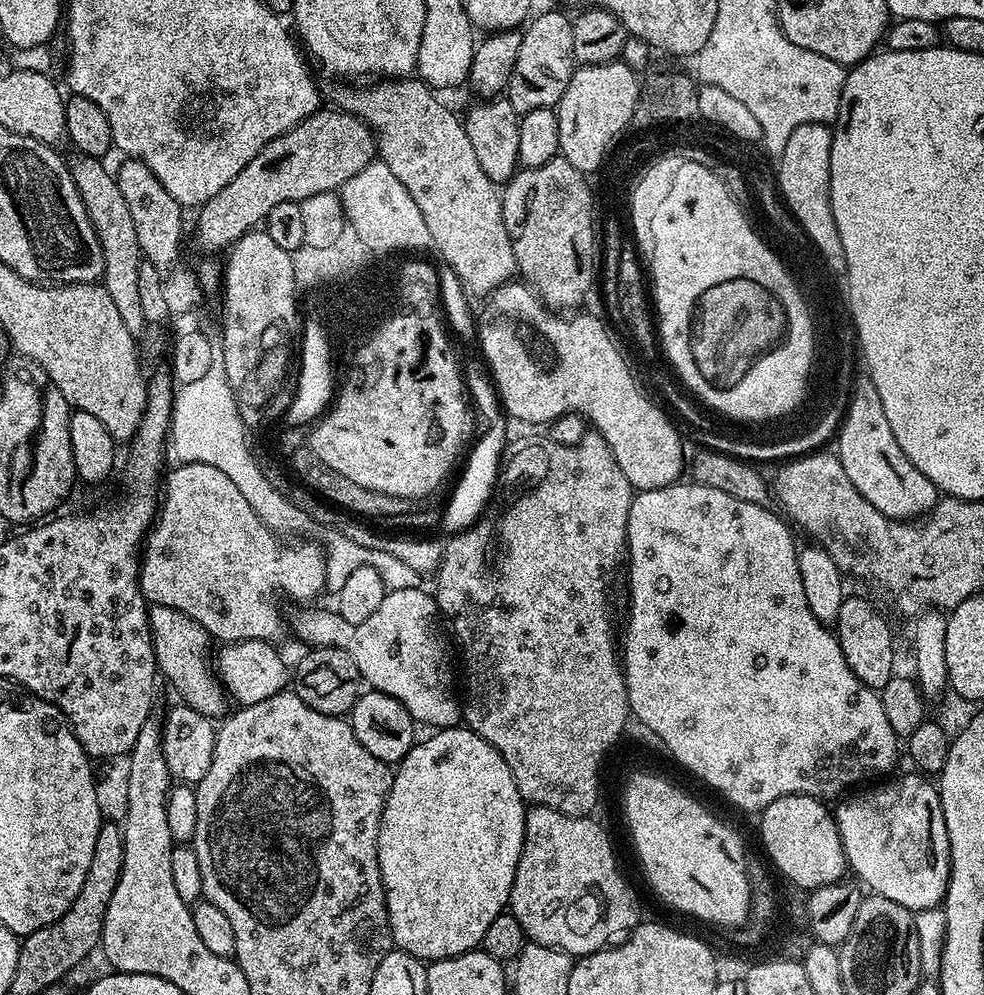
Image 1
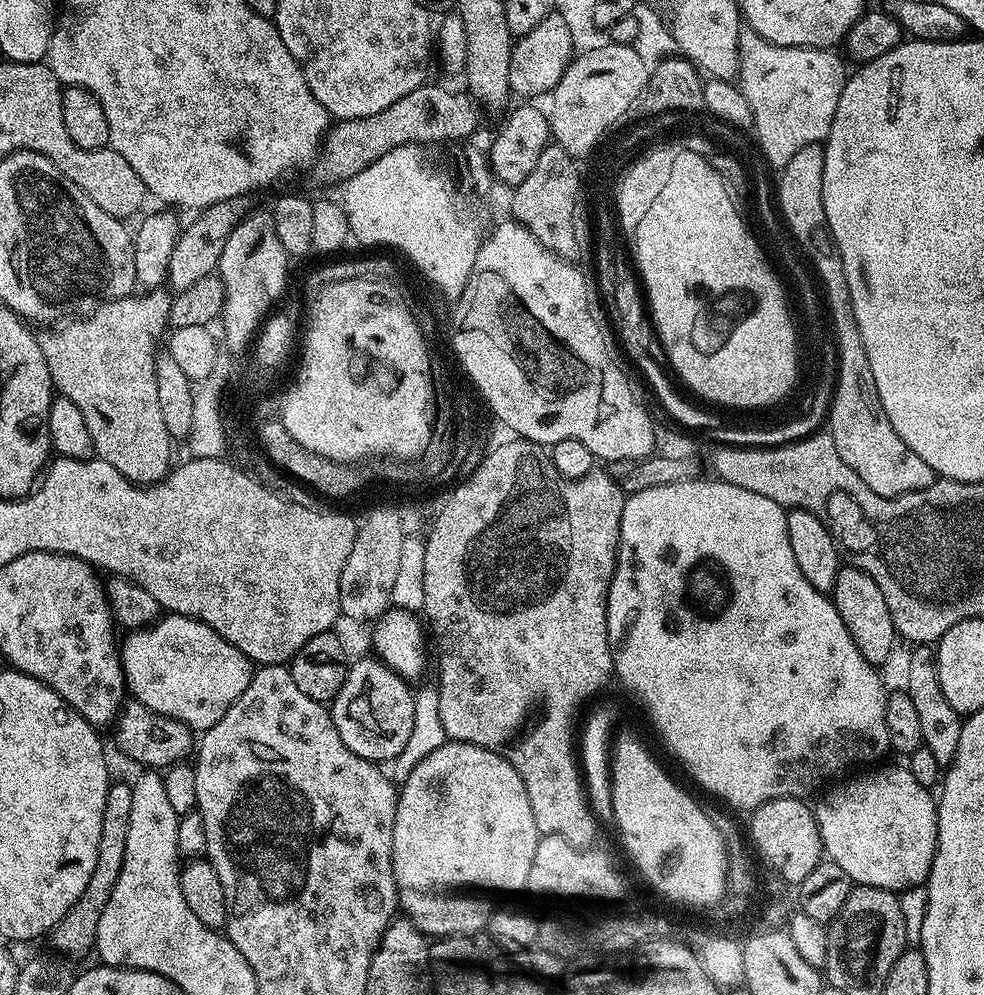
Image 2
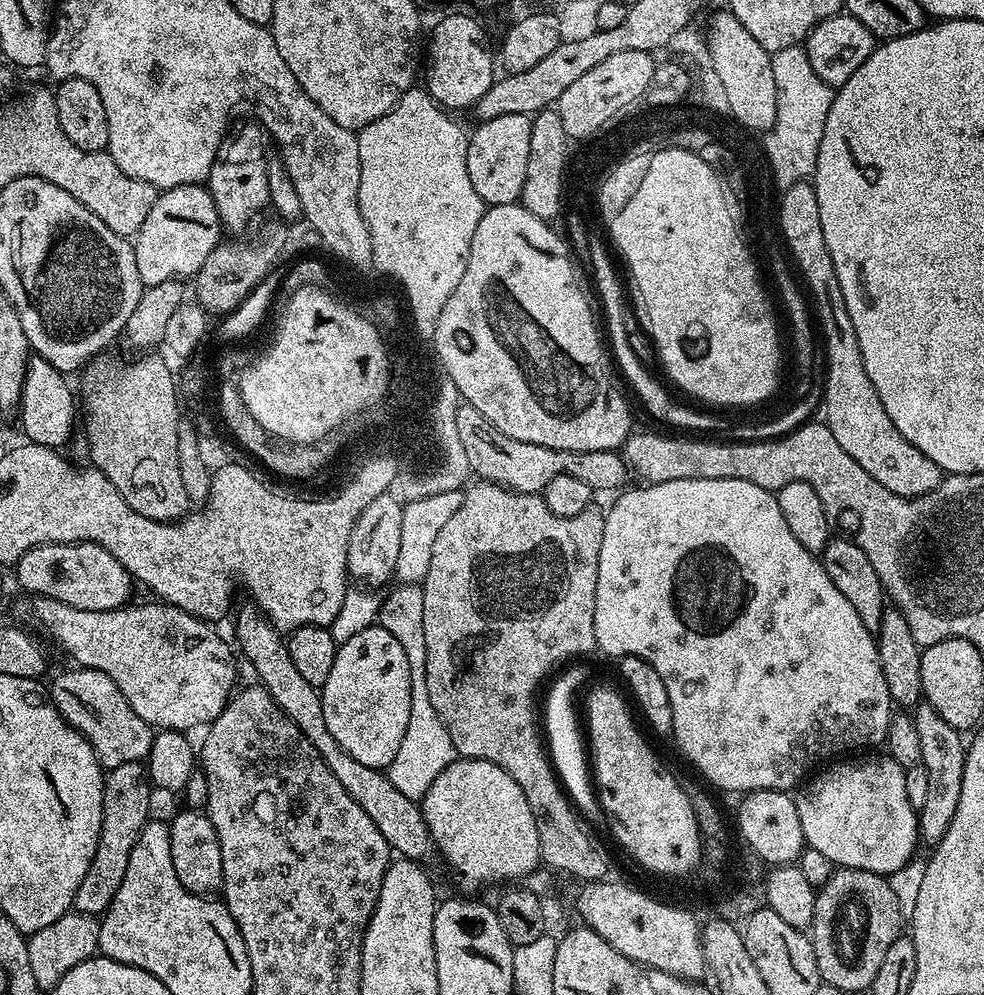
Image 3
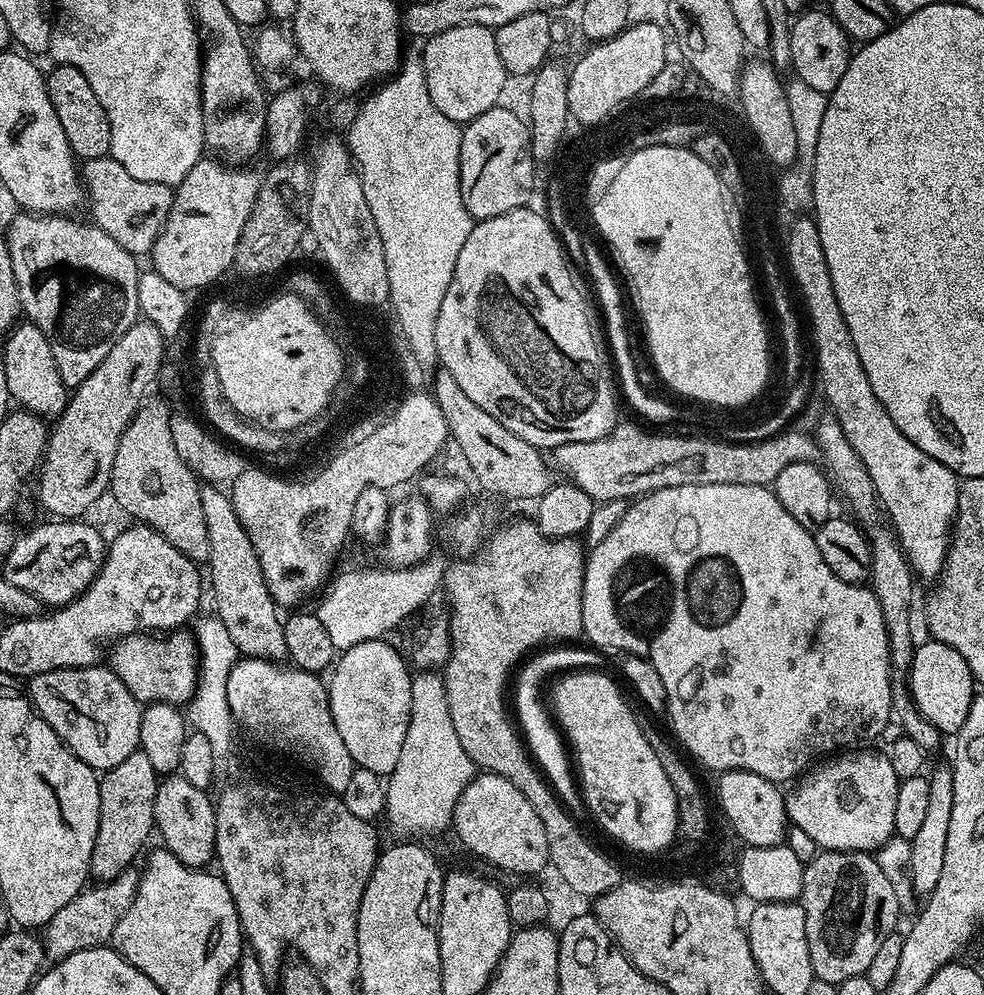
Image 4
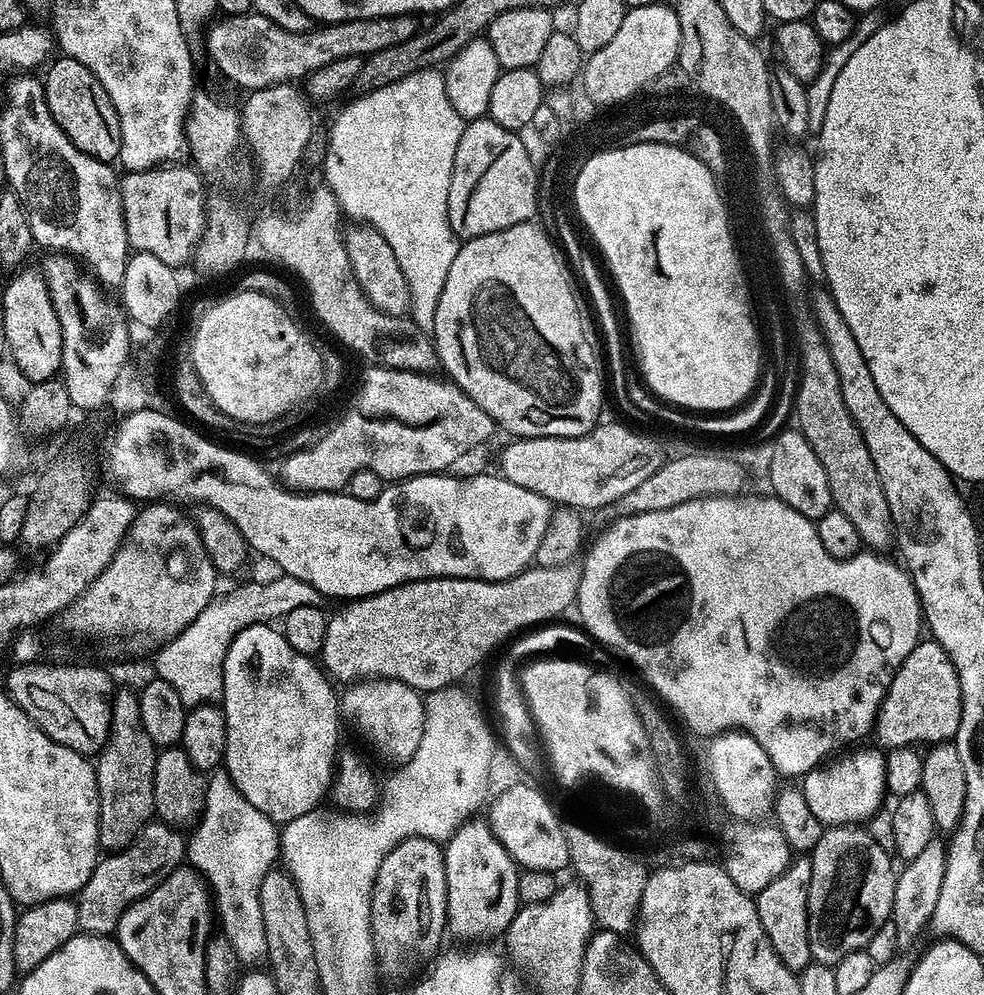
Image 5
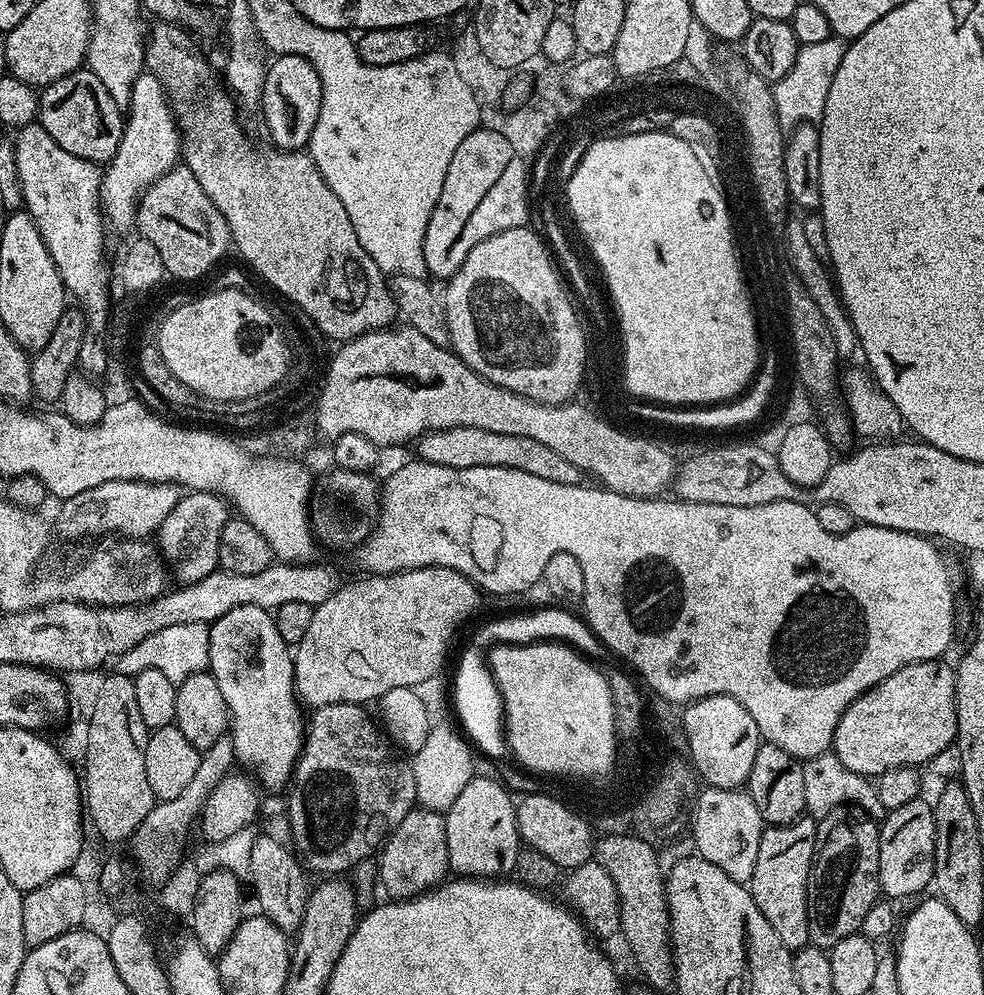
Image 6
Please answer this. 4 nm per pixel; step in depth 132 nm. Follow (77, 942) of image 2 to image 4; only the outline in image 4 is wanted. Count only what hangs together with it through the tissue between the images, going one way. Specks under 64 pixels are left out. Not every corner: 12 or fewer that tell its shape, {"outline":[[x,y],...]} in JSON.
{"outline":[[139,750],[100,776],[89,877],[137,863],[158,773]]}

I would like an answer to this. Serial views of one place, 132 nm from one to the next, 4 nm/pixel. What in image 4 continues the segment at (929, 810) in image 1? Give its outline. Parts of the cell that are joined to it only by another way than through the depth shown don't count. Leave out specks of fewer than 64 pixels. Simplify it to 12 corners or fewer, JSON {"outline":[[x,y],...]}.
{"outline":[[844,750],[787,793],[817,849],[875,853],[896,830],[891,755]]}

